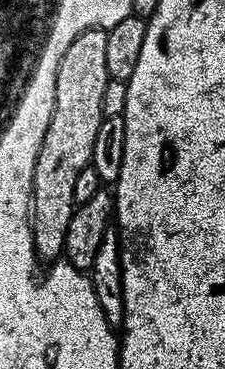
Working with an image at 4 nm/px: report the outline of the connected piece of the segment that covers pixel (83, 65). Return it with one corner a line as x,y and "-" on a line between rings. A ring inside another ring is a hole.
106,30
81,32
81,36
65,48
59,61
53,116
37,152
31,185
31,235
40,259
55,260
64,253
65,236
77,209
73,188
77,185
77,176
91,165
93,140
97,140
97,128
101,128
105,117
103,101
107,98
109,85
105,68
106,39

